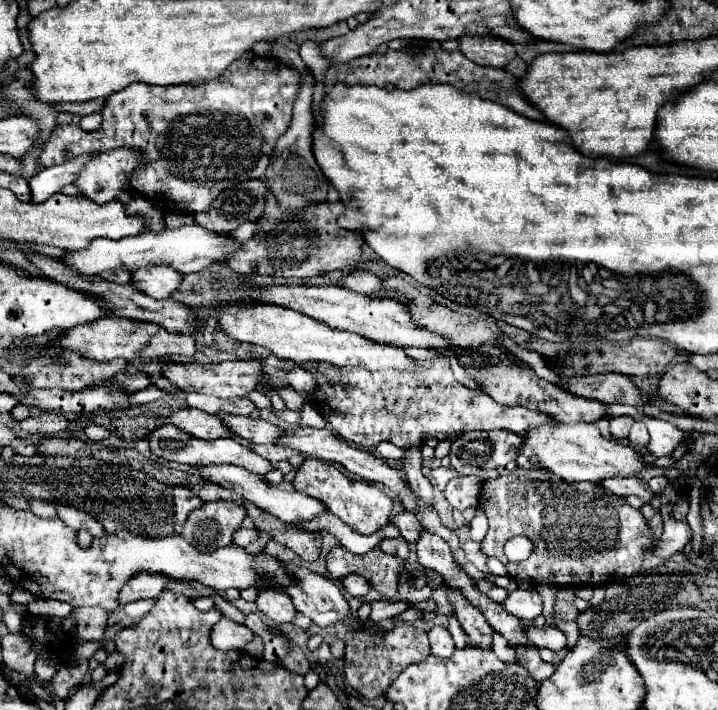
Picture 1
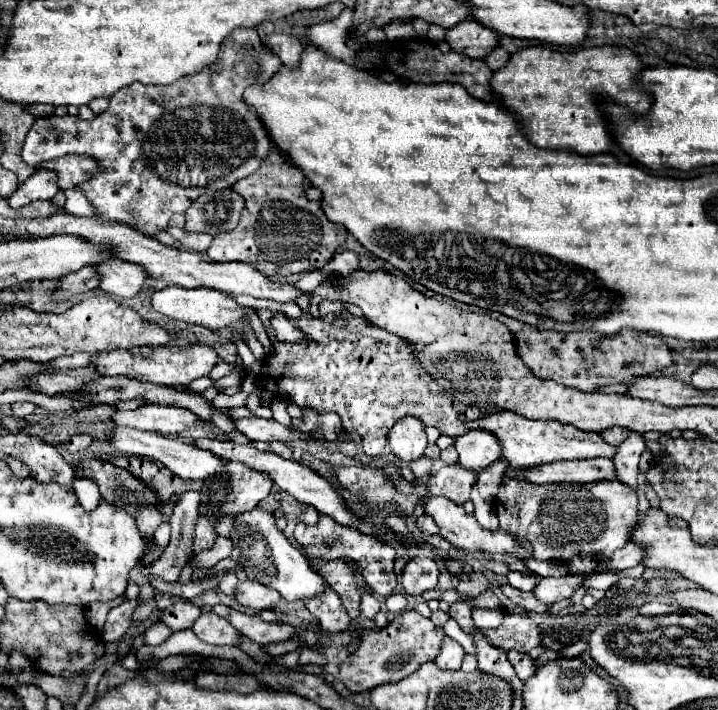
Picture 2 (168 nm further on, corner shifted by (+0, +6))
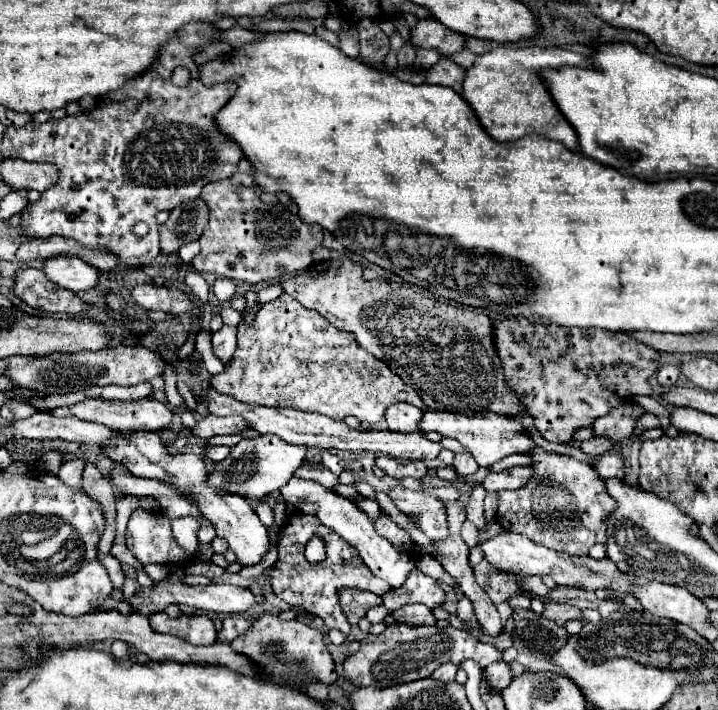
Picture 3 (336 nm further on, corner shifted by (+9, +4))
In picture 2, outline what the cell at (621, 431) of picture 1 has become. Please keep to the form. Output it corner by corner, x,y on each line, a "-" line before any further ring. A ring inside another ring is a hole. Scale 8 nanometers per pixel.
609,428
609,430
601,432
601,438
611,446
619,446
627,436
629,436
627,428

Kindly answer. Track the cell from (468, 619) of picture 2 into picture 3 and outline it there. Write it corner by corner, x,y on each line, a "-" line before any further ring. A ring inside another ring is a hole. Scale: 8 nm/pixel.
390,624
382,634
370,634
362,640
362,646
356,654
344,660
344,678
352,686
374,686
388,688
404,682
414,682
428,678
440,664
464,660
474,660
482,668
502,658
502,650
494,644
480,642
472,638
466,630
458,628
438,628
438,626
408,626
408,624

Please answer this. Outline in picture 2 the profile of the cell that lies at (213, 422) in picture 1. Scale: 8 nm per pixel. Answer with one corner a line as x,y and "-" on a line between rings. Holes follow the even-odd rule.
145,404
137,410
115,412
111,420
117,426
153,430
153,432
161,432
163,436
173,436
185,428
201,424
201,420
191,410
171,404

